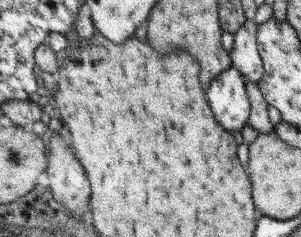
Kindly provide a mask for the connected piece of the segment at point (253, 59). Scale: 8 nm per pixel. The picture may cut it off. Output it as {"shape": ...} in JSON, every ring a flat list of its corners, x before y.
{"shape":[[247,20,245,25,235,33,235,48,230,51,233,66,237,66,246,77,247,83,258,81,266,74,265,62,259,53,257,31,260,24]]}

